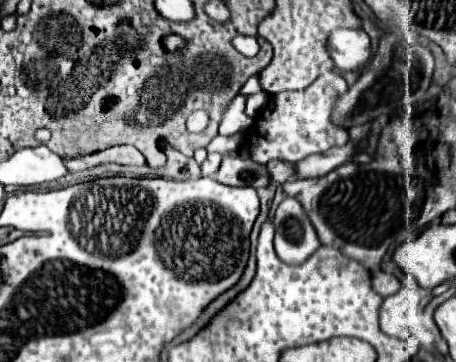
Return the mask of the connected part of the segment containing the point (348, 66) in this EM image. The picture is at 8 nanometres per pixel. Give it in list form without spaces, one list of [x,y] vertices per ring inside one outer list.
[[[336,29],[330,35],[328,51],[336,67],[346,73],[358,71],[368,63],[372,55],[372,45],[370,37],[362,29]]]

